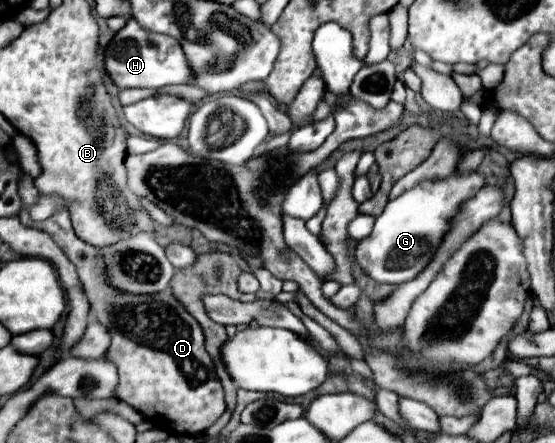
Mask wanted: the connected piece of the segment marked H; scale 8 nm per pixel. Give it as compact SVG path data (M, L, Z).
M130 18L126 26L114 34L112 42L104 50L104 66L114 86L124 88L162 88L168 84L190 84L192 70L180 44L166 34L152 34Z

